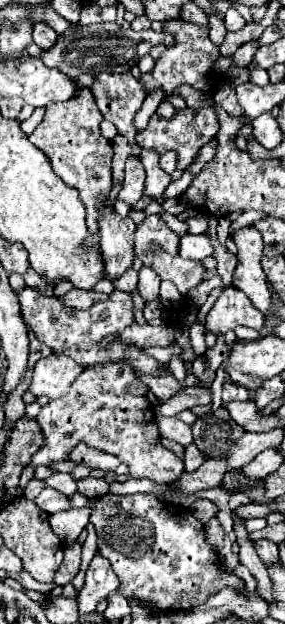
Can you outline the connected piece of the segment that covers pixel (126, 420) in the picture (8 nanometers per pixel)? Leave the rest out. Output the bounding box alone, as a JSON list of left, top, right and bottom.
[20,363,184,487]

